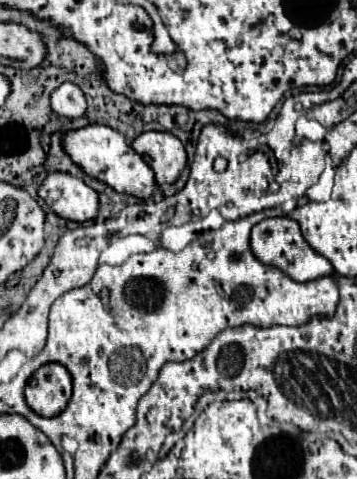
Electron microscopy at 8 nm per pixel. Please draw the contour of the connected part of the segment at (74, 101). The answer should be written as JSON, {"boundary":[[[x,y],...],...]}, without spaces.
{"boundary":[[[63,83],[59,89],[51,93],[51,109],[61,117],[83,117],[87,109],[87,101],[83,91],[77,85]]]}

